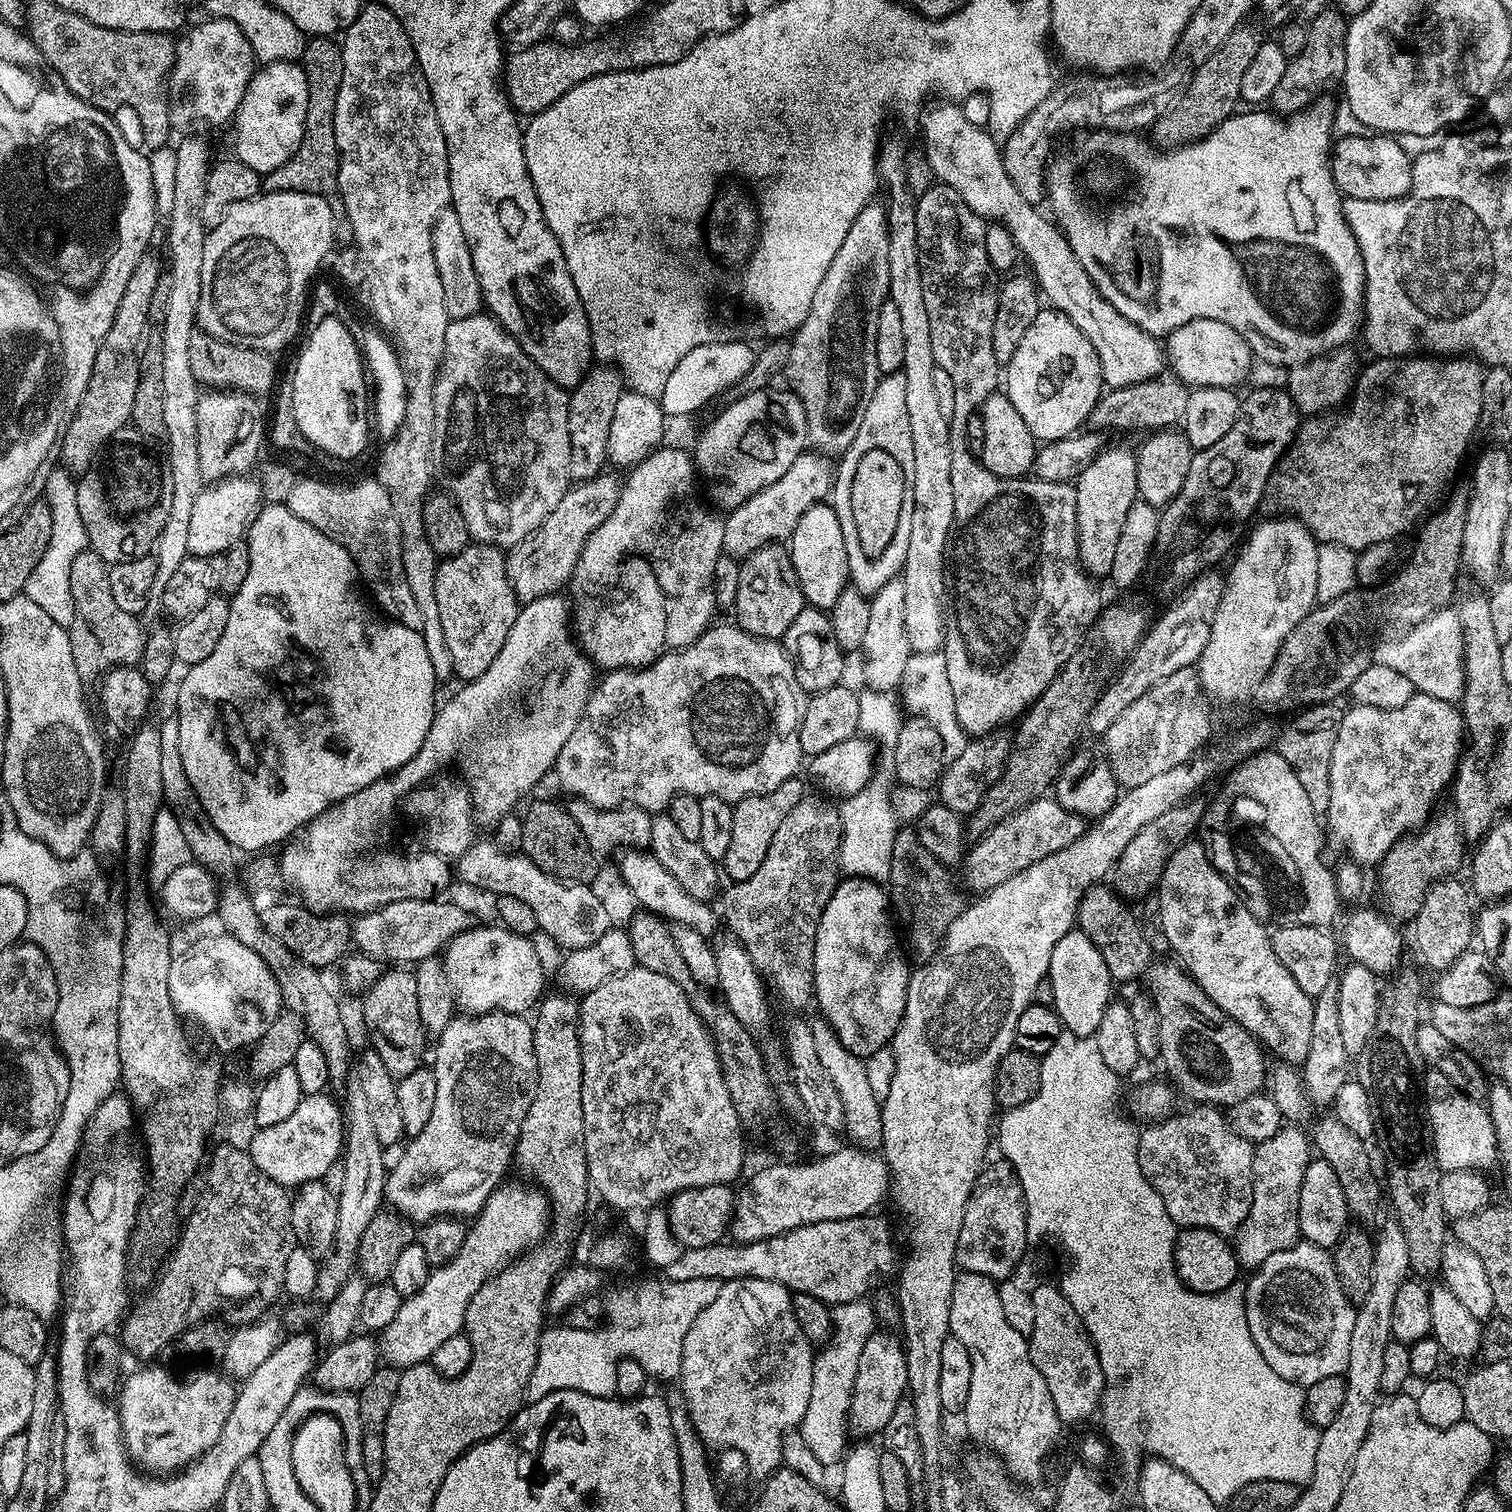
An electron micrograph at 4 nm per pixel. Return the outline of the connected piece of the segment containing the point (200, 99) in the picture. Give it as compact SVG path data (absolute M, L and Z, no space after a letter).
M205 18L176 40L176 57L168 74L166 95L173 129L192 130L196 123L224 124L235 117L254 71L246 34L234 21Z

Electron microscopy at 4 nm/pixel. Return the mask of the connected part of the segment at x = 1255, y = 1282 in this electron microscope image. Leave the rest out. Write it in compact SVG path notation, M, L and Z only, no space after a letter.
M1301 1242L1296 1248L1282 1250L1266 1258L1266 1262L1262 1262L1259 1270L1247 1277L1244 1284L1244 1317L1246 1326L1256 1339L1258 1350L1262 1350L1262 1358L1266 1358L1278 1374L1290 1381L1307 1382L1327 1371L1345 1367L1352 1318L1350 1310L1338 1296L1328 1257L1321 1249Z

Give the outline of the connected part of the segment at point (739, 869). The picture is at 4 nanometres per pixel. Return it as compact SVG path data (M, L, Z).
M793 778L782 782L778 790L770 790L766 794L748 796L744 800L735 801L734 827L732 827L730 847L726 850L726 858L722 862L722 872L729 881L735 882L750 878L757 873L758 866L766 858L770 842L777 833L778 826L792 807L806 796L804 784L800 778Z

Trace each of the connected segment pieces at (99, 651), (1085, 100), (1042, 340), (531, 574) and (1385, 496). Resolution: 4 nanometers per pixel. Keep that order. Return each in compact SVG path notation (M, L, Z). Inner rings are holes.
M91 550L78 554L74 558L74 566L70 566L74 622L67 628L68 637L74 650L74 666L80 679L85 682L91 682L92 679L95 681L111 668L139 665L144 653L146 628L139 624L141 621L137 617L126 614L126 610L120 609L118 602L114 602L108 577L109 567L107 562Z
M1135 71L1121 72L1119 74L1076 74L1073 80L1057 83L1056 87L1053 88L1052 93L1046 98L1042 98L1042 102L1038 102L1038 106L1034 106L1034 110L1030 110L1030 114L1025 118L1018 126L1018 130L1007 133L1006 139L1002 144L1002 155L1004 158L1004 169L1006 174L1010 178L1010 182L1014 184L1018 190L1018 194L1022 194L1022 198L1027 204L1036 206L1045 199L1046 196L1046 165L1049 163L1050 157L1053 155L1054 149L1052 149L1052 139L1055 138L1059 132L1072 132L1075 133L1077 130L1103 130L1106 132L1135 132L1139 133L1141 130L1151 129L1151 126L1155 120L1162 118L1162 114L1166 114L1170 109L1177 103L1178 92L1175 92L1172 88L1159 88L1154 81L1151 80L1151 75L1148 74L1137 74Z
M1052 310L1040 311L1034 326L1018 342L1014 358L1006 365L1006 384L1007 380L1006 395L1014 402L1018 414L1022 414L1022 422L1034 430L1058 427L1060 412L1083 413L1091 409L1105 387L1090 338L1074 322Z
M601 474L573 483L568 492L562 494L562 502L558 502L558 506L554 506L554 510L542 518L538 530L507 549L506 574L510 578L510 586L514 586L517 600L537 600L569 587L574 566L578 566L578 558L582 554L582 546L586 546L586 538L590 538L593 530L610 516L610 510L614 510L618 504L621 481L608 475Z
M1413 354L1395 358L1376 358L1371 362L1373 364L1368 364L1365 368L1363 365L1359 369L1356 386L1343 410L1325 412L1305 419L1301 423L1296 432L1296 439L1292 441L1283 458L1276 463L1274 479L1270 484L1273 506L1281 508L1284 511L1281 513L1287 514L1293 520L1301 520L1317 542L1346 546L1357 554L1375 544L1395 541L1397 539L1395 536L1410 531L1412 527L1413 531L1441 503L1445 495L1444 483L1451 478L1452 472L1459 470L1460 463L1468 452L1468 443L1471 442L1472 435L1477 435L1482 412L1482 382L1485 374L1485 369L1472 358L1437 358L1432 354Z

